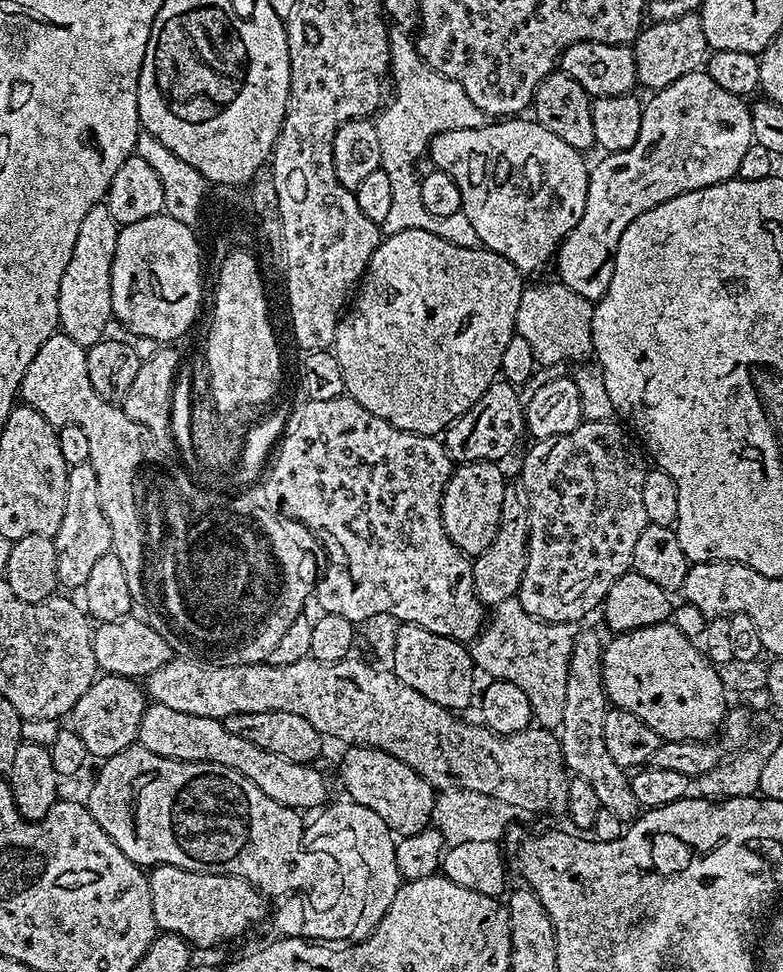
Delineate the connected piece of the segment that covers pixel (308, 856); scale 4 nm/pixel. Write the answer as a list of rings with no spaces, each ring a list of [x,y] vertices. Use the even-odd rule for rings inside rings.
[[[344,798],[341,804],[335,802],[319,809],[304,830],[304,853],[298,858],[296,869],[302,894],[312,896],[312,908],[308,908],[308,928],[316,932],[317,942],[355,942],[364,940],[382,922],[386,910],[394,902],[394,894],[400,888],[402,877],[398,862],[394,862],[396,840],[392,829],[370,810]]]

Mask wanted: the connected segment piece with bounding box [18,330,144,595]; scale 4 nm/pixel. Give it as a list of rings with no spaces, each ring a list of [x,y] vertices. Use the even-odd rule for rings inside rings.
[[[57,330],[53,332],[50,338],[46,338],[46,342],[42,342],[39,346],[38,354],[34,354],[34,362],[30,362],[30,366],[26,366],[26,374],[20,383],[19,399],[27,407],[38,410],[38,414],[42,414],[42,418],[46,418],[46,422],[50,422],[53,428],[57,430],[62,426],[70,426],[71,424],[77,424],[78,426],[82,426],[82,430],[86,430],[86,439],[90,442],[90,458],[88,459],[88,463],[94,466],[94,474],[98,474],[100,511],[106,514],[106,522],[110,522],[112,551],[115,552],[118,562],[122,562],[122,567],[126,569],[126,582],[130,585],[130,594],[134,595],[136,592],[140,592],[140,524],[136,524],[136,504],[132,504],[132,472],[142,471],[140,468],[140,448],[144,448],[144,436],[140,436],[138,422],[134,422],[134,418],[126,415],[123,407],[117,406],[111,400],[103,400],[94,390],[94,386],[90,386],[90,373],[86,370],[86,350],[82,346],[78,346],[78,342],[74,342],[74,338],[70,338],[64,332]]]

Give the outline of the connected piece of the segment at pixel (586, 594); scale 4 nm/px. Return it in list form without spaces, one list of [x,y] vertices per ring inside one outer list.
[[[615,419],[584,420],[574,430],[570,430],[569,435],[558,434],[554,438],[535,441],[531,446],[533,448],[525,454],[524,465],[520,468],[521,482],[519,481],[519,483],[522,485],[522,491],[528,501],[530,530],[528,531],[526,570],[522,574],[518,599],[522,602],[522,608],[528,614],[538,617],[539,620],[547,620],[549,624],[580,622],[583,616],[590,615],[595,608],[597,611],[603,605],[605,596],[611,587],[632,568],[634,546],[638,542],[642,530],[649,524],[646,518],[646,509],[642,502],[642,482],[646,482],[646,474],[650,470],[650,464],[642,451],[641,445],[629,435],[625,425]]]

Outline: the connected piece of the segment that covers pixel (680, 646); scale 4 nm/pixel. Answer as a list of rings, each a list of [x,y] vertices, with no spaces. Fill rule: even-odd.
[[[665,622],[663,624],[647,625],[645,628],[619,633],[619,635],[612,639],[616,640],[609,639],[604,649],[604,690],[608,693],[609,701],[615,707],[625,708],[630,714],[638,714],[638,718],[642,718],[642,722],[646,722],[646,726],[650,726],[660,735],[661,741],[711,741],[721,731],[721,725],[724,722],[726,713],[726,705],[724,706],[724,696],[726,696],[725,683],[719,678],[717,665],[711,664],[703,651],[697,645],[695,648],[692,645],[695,643],[693,643],[689,636],[682,634],[682,630],[678,630],[675,623]]]

